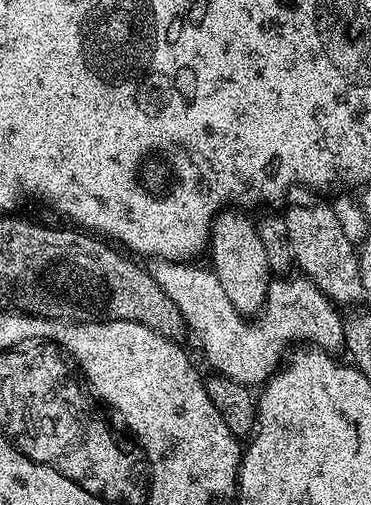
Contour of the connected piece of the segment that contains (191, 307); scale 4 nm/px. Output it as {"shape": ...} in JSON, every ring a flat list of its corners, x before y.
{"shape":[[160,260,153,265,156,267,151,267,150,272,166,296,174,300,184,318,187,333,192,333,193,340,200,345,205,360,213,366,211,369,215,373,246,387,256,388,279,371,293,344,318,346,329,352,339,351,343,347,344,318,339,314,341,311,311,279,305,276,273,277,268,283,264,307,249,320,238,313,234,304,230,304,215,272,207,265,196,265,200,264,192,260]]}

